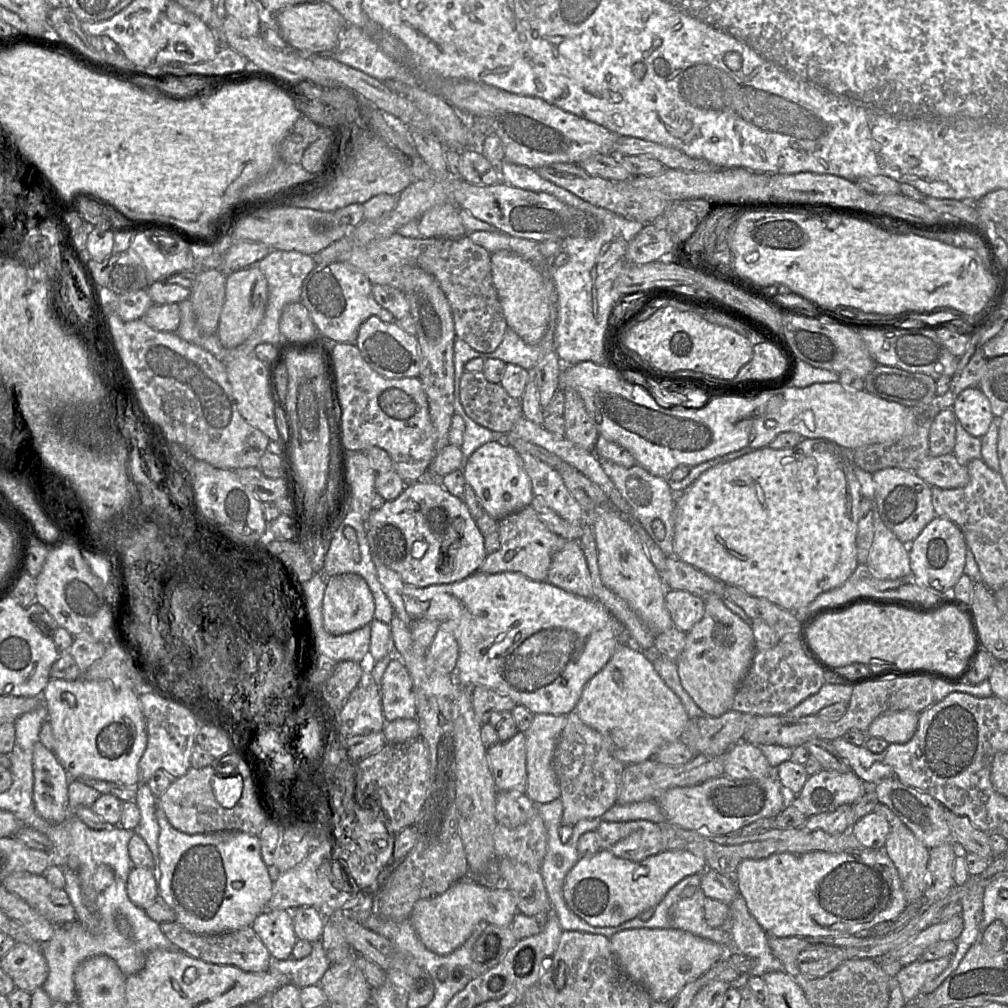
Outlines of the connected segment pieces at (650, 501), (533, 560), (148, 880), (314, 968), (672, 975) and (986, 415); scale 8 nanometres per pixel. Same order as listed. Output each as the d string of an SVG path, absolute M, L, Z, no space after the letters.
M723 456L705 461L691 467L688 475L681 481L671 483L671 481L669 482L665 478L651 474L638 464L625 468L608 460L601 460L601 466L605 474L611 479L622 497L632 508L634 519L640 522L648 535L667 557L674 557L673 540L676 493L685 491L706 470L723 463L725 463Z
M531 506L513 512L499 520L498 532L500 547L495 552L487 554L479 571L489 574L519 572L531 580L547 581L552 556L563 548L566 539L551 532Z
M133 866L127 881L129 899L145 909L159 896L158 883L152 869Z
M321 939L312 943L311 953L301 960L291 957L286 960L276 960L270 955L269 971L286 975L290 984L298 988L317 985L329 967L330 963Z
M626 929L609 940L621 971L642 985L653 1002L672 1000L687 983L700 978L733 950L679 929Z
M978 387L963 390L951 409L963 429L977 438L987 433L994 417L989 399Z

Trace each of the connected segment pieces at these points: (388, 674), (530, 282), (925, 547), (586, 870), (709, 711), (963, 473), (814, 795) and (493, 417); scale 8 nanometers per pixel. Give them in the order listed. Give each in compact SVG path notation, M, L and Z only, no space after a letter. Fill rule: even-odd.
M395 656L385 669L380 690L386 721L417 717L412 678L398 656Z
M509 250L491 254L491 273L508 328L526 344L536 345L549 322L550 307L546 280L530 261Z
M935 517L930 523L928 523L919 536L908 546L908 553L910 559L911 572L914 575L918 584L923 585L930 592L936 596L941 596L953 589L960 577L964 574L965 556L967 550L967 544L964 535L960 528L947 518ZM937 579L942 585L940 591L935 590L932 587L932 581Z
M601 849L578 859L566 875L563 896L568 907L589 925L614 927L635 918L642 911L656 908L674 885L706 869L703 857L686 850L665 850L643 860L632 861Z
M709 595L703 600L704 615L686 633L685 647L676 660L676 665L683 688L696 705L705 715L718 717L731 710L735 694L750 669L756 646L751 626L725 606L724 597Z
M953 454L927 456L917 467L915 474L931 487L943 489L962 488L970 480L966 466L960 465Z
M822 769L808 777L801 792L793 799L800 811L809 818L835 811L844 804L856 803L867 788L852 770L840 773Z
M482 371L463 373L460 399L466 414L496 435L509 433L522 417L521 401L511 397L500 383L489 382Z

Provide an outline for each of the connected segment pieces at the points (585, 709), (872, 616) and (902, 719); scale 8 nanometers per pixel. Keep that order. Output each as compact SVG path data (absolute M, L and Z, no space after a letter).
M618 644L607 664L583 688L574 711L586 725L601 735L608 752L625 765L646 761L664 745L680 739L690 719L678 696L633 644Z
M952 604L924 614L897 607L856 605L842 613L822 616L807 636L813 651L832 666L861 663L870 671L925 667L952 678L961 675L976 650L968 618Z
M910 710L885 712L870 724L867 737L877 737L891 743L906 743L915 734L919 713Z

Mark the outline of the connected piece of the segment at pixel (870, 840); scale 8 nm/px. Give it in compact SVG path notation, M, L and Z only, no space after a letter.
M873 811L856 821L850 830L856 843L867 850L883 850L890 831L887 819Z

